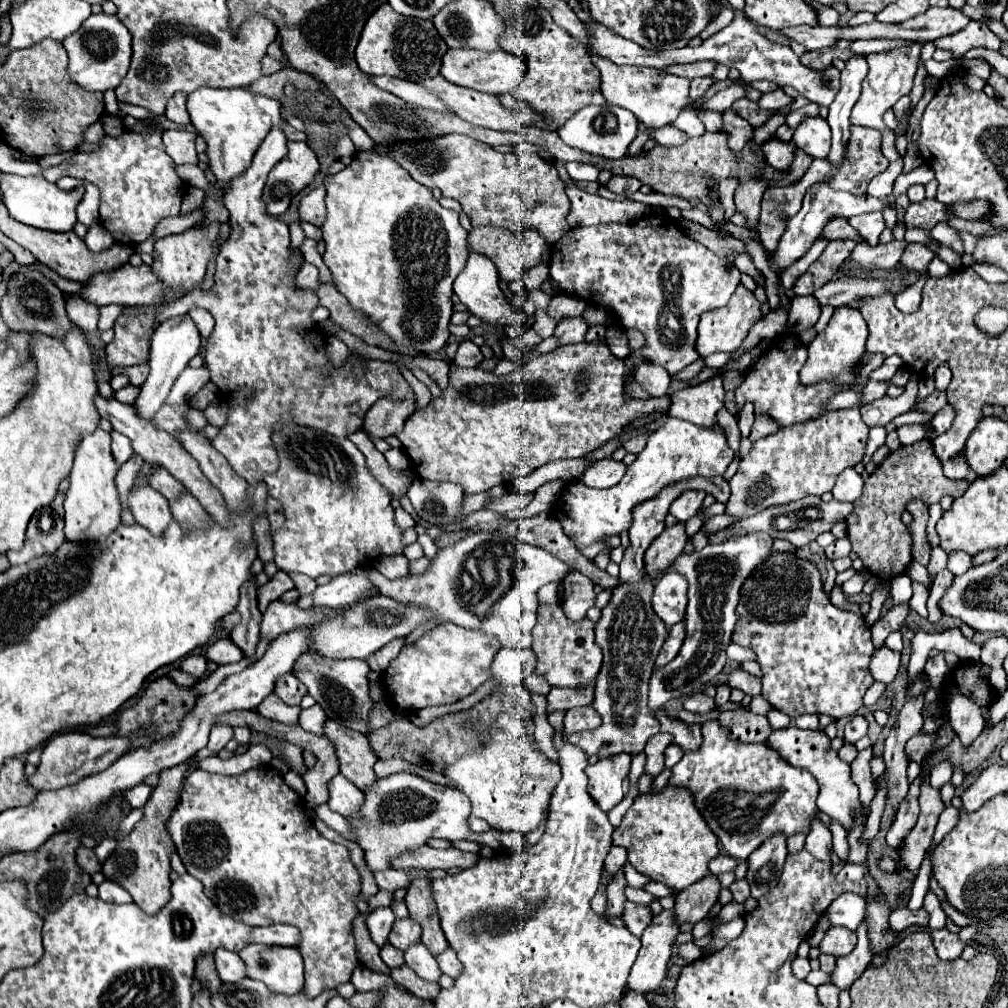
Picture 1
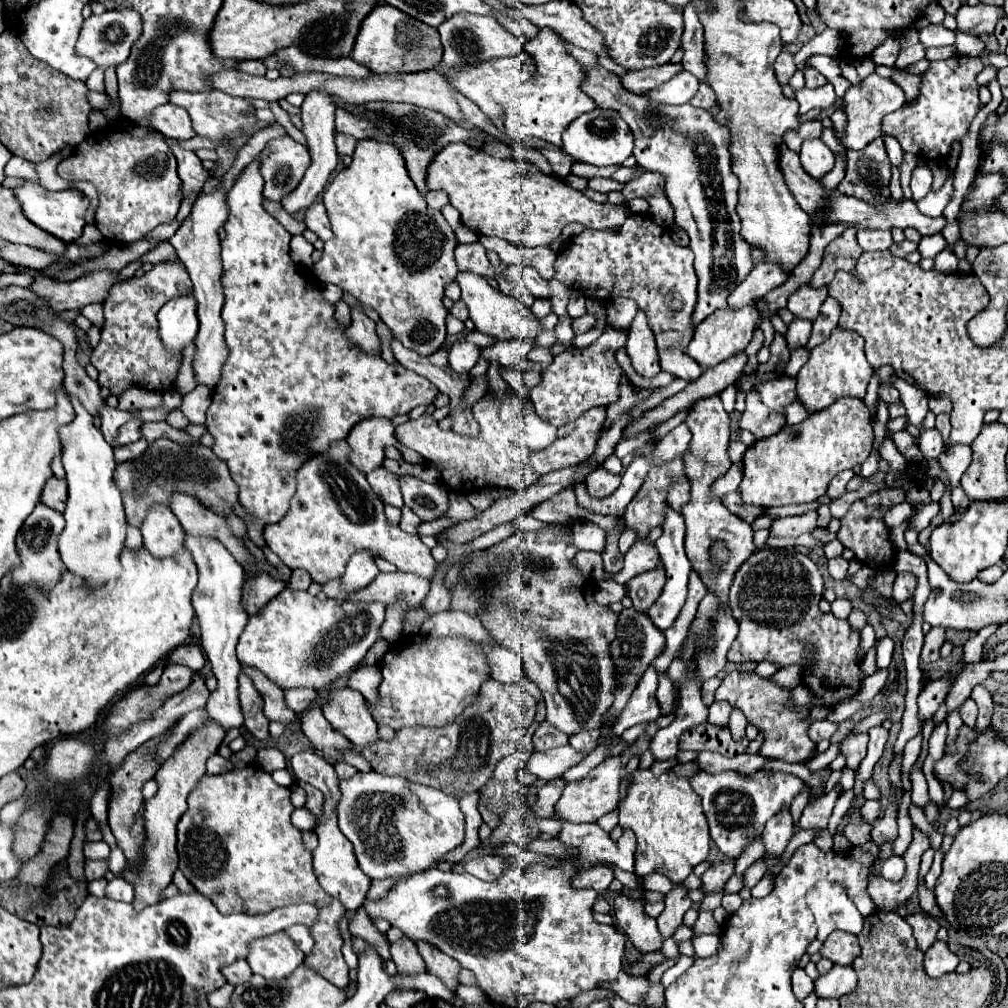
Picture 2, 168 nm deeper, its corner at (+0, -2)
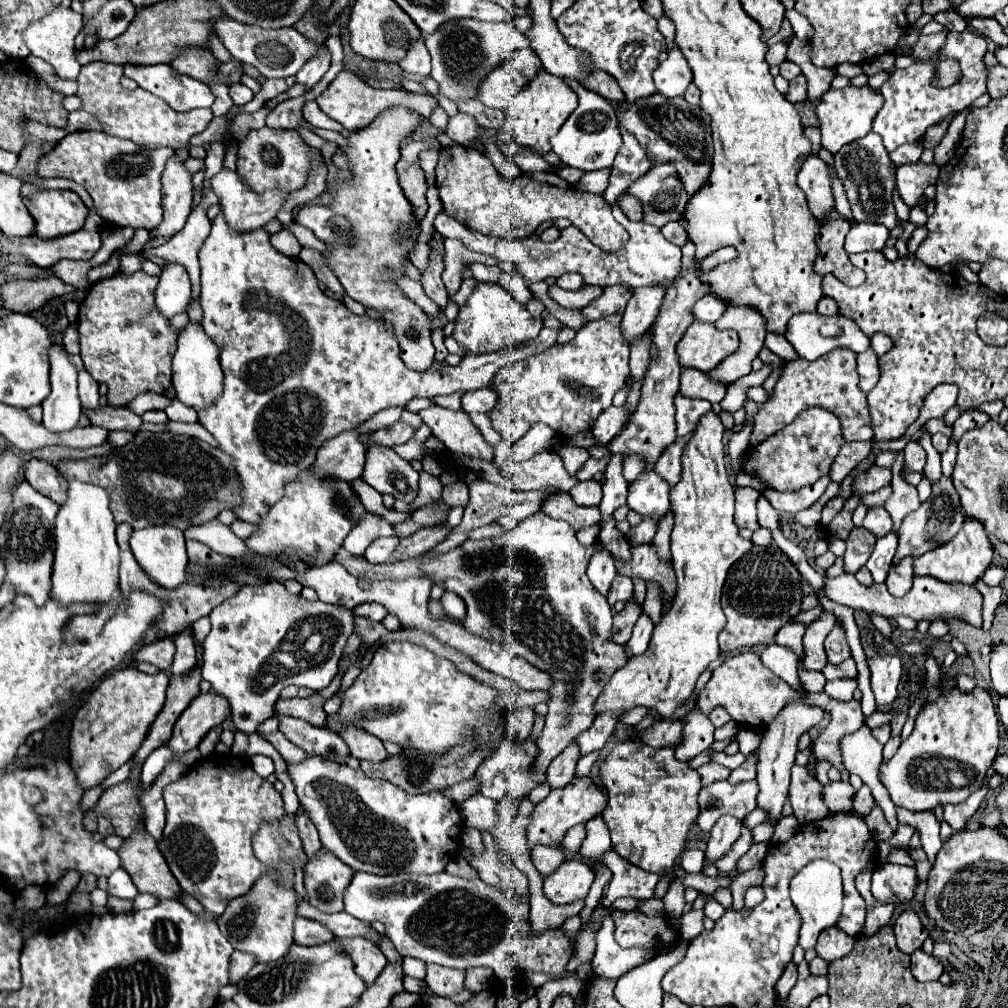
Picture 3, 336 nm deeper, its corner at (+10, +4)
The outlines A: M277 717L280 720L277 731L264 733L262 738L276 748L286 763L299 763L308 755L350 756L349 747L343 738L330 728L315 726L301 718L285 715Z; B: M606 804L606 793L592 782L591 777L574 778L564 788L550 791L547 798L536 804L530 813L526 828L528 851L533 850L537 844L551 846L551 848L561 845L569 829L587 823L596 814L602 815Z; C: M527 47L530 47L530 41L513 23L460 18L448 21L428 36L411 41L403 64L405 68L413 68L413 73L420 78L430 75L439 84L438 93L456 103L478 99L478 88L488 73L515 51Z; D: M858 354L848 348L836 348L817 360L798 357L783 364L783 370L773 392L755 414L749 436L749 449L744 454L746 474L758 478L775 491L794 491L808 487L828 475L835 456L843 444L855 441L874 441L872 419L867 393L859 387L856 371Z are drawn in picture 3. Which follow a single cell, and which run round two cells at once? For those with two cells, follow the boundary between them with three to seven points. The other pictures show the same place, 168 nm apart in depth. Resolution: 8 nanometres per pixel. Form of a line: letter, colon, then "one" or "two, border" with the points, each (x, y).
A: two, border (278, 728), (290, 741), (308, 754)
B: one
C: two, border (423, 38), (431, 63), (430, 74)
D: two, border (846, 442), (842, 438), (838, 418), (828, 409), (814, 406), (749, 448)

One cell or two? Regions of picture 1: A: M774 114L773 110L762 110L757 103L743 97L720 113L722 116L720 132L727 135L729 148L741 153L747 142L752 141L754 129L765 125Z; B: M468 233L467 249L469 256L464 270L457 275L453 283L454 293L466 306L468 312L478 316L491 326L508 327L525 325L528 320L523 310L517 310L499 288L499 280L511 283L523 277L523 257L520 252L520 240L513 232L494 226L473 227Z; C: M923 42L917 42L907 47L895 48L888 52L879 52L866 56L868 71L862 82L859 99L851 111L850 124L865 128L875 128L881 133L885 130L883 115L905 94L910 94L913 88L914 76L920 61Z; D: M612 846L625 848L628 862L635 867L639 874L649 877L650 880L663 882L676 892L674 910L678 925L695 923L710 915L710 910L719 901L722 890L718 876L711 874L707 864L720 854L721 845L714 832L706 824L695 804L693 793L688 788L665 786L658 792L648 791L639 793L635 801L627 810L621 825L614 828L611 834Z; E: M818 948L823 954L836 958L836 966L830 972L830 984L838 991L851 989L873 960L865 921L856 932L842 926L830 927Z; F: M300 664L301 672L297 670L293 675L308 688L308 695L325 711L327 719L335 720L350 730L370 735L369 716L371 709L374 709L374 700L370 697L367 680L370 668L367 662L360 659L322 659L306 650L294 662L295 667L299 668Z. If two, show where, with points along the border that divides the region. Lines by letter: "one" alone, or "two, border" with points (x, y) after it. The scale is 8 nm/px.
A: two, border (732, 106), (743, 118), (753, 129)
B: two, border (470, 252), (480, 252), (485, 256), (494, 265), (500, 278)
C: one
D: two, border (709, 873), (692, 883), (676, 892)
E: two, border (856, 932), (857, 940), (853, 949), (846, 955), (839, 956), (836, 959)
F: one

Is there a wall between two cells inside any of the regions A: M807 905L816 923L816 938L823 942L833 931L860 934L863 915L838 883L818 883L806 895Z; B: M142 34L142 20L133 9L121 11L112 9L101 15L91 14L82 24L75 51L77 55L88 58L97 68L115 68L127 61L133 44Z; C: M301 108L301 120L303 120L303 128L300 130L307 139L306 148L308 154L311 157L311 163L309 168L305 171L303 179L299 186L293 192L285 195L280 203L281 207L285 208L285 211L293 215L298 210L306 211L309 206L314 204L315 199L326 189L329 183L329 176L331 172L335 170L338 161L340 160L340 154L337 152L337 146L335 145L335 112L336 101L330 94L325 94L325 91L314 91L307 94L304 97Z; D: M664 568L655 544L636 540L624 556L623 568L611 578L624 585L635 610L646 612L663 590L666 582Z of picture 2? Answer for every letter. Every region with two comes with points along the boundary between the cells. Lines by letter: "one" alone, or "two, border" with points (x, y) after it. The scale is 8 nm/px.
A: one
B: one
C: one
D: two, border (659, 560), (656, 566), (637, 573), (624, 585)

